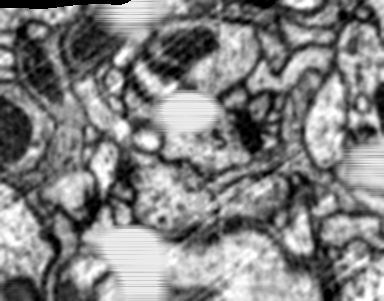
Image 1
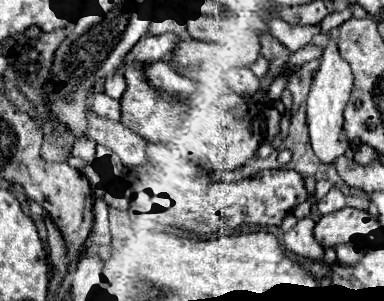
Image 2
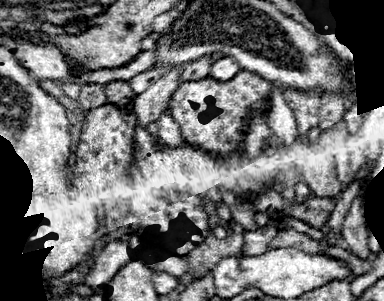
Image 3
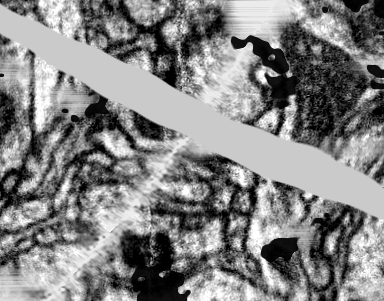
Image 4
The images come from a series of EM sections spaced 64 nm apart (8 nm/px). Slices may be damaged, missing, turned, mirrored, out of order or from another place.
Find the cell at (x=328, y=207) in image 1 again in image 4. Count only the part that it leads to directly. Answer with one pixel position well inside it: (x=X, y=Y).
(x=47, y=237)

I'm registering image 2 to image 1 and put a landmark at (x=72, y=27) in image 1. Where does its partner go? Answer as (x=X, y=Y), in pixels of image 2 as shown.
(x=73, y=34)

